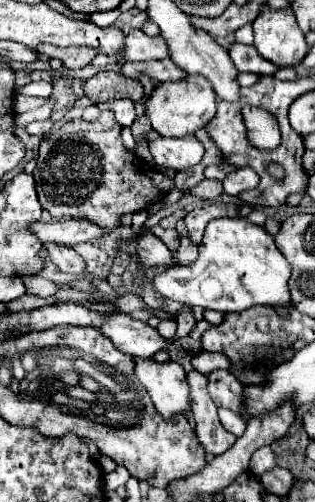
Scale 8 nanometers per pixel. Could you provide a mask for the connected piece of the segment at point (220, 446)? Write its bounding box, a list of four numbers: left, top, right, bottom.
[188,371,236,455]

